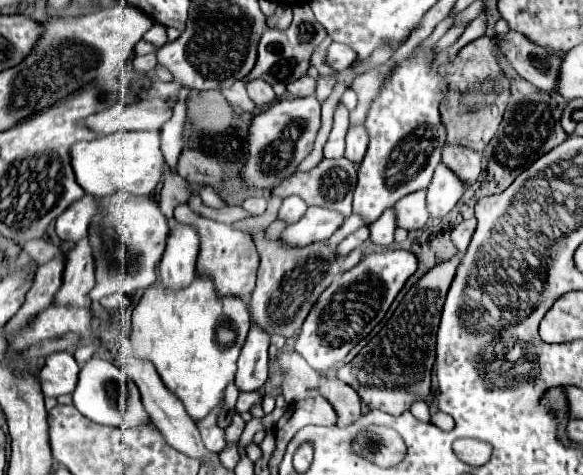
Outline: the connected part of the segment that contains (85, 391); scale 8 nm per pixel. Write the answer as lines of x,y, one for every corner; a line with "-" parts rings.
93,357
83,365
79,373
79,383
73,391
73,405
79,409
81,415
85,415
87,419
99,425
109,425
109,427
119,427
119,429
151,425
151,419
145,413
139,389
133,383
133,379
129,379
129,375
123,373
113,363
99,357

